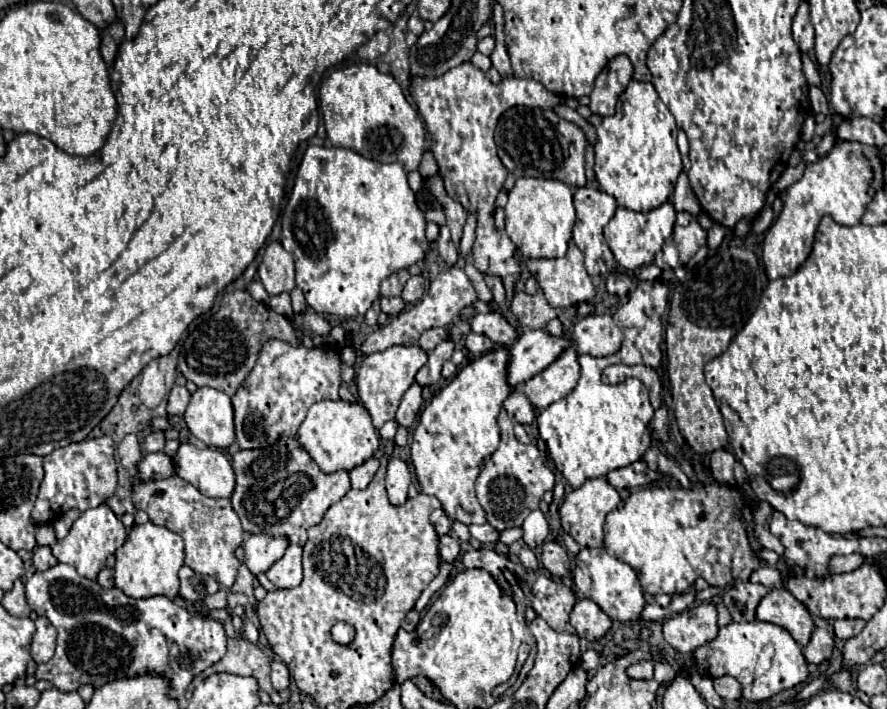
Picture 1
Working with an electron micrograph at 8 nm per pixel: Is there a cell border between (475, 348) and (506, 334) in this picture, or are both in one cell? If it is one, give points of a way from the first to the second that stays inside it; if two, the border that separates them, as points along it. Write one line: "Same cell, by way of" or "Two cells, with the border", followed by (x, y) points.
Two cells, with the border (472, 331), (487, 336), (488, 338), (490, 338), (490, 340), (492, 340), (495, 346)

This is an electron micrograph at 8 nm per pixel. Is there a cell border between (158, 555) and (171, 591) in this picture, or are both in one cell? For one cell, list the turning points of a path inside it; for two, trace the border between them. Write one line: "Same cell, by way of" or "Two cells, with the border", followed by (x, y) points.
Same cell, by way of (169, 574)

